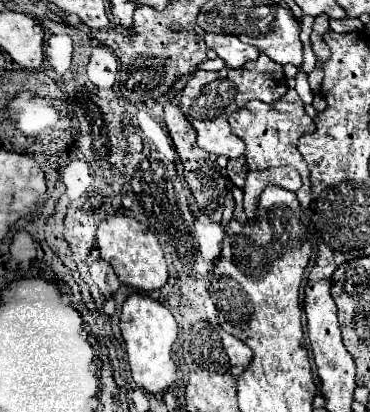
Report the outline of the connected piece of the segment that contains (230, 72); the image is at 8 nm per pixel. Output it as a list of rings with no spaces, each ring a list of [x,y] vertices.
[[[260,55],[256,61],[244,63],[238,69],[222,69],[222,71],[204,71],[198,69],[188,85],[182,89],[178,101],[182,113],[196,129],[198,147],[212,155],[226,155],[228,159],[242,155],[242,141],[232,133],[228,117],[244,107],[250,99],[264,99],[266,103],[274,103],[288,91],[286,77],[282,73],[282,65],[274,63],[270,57]]]

